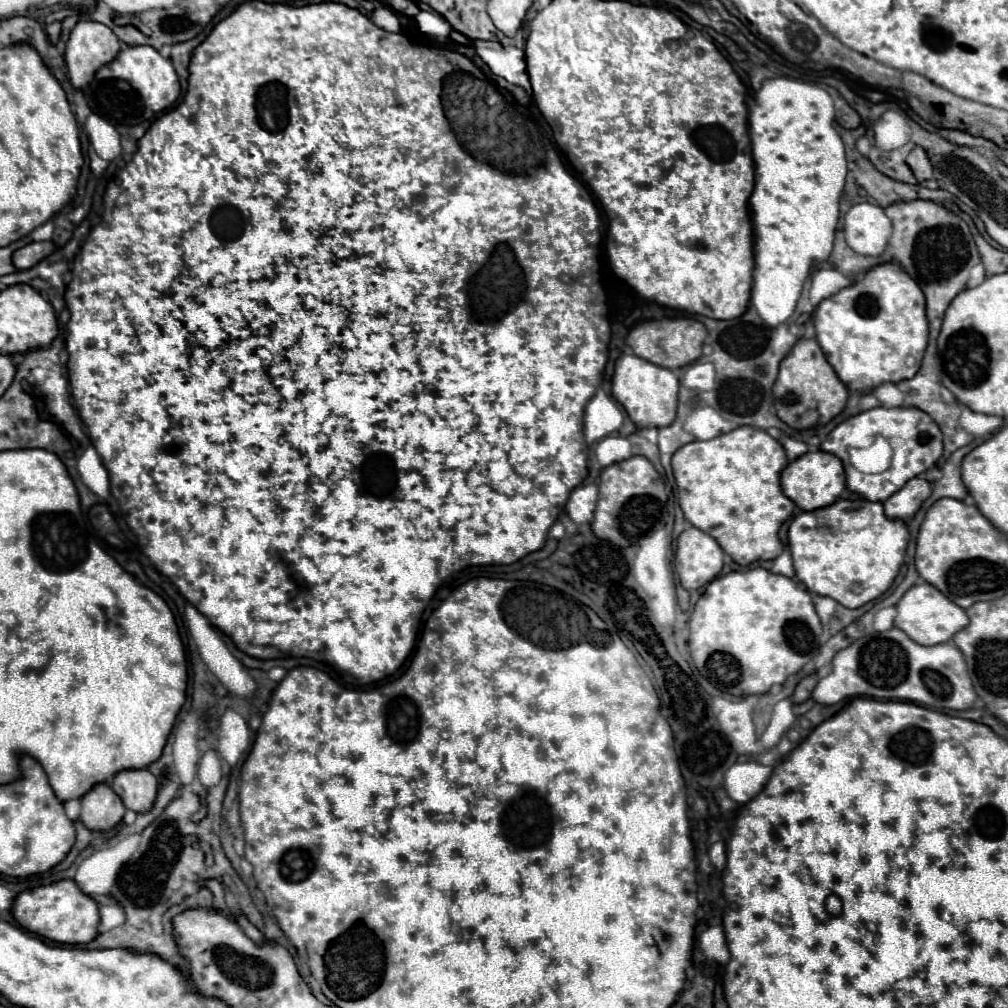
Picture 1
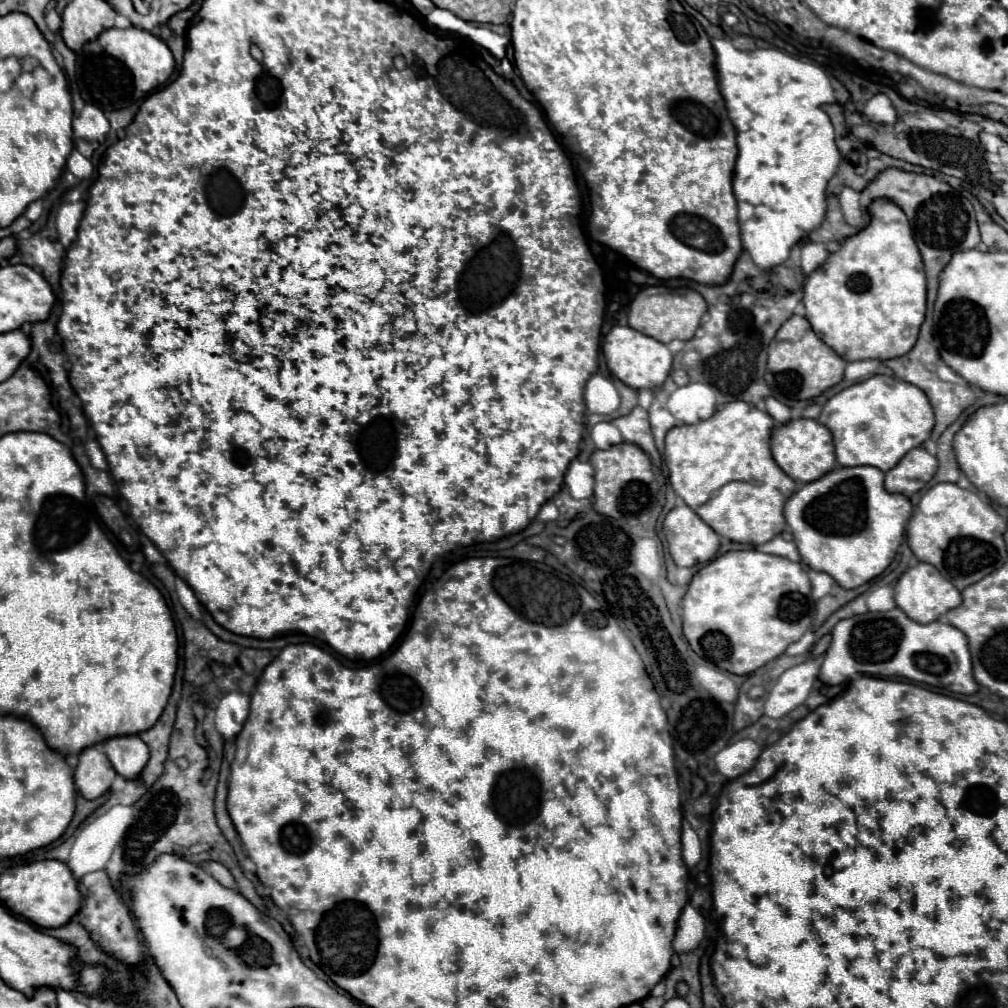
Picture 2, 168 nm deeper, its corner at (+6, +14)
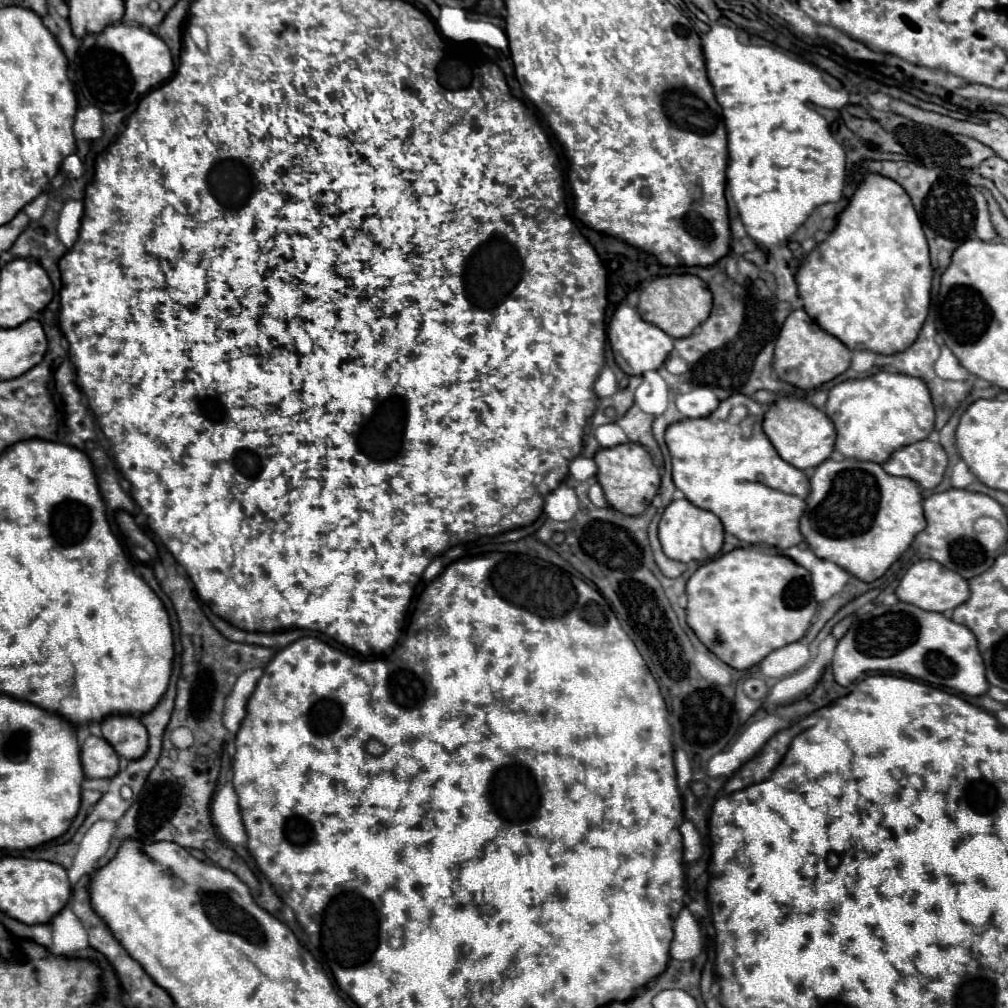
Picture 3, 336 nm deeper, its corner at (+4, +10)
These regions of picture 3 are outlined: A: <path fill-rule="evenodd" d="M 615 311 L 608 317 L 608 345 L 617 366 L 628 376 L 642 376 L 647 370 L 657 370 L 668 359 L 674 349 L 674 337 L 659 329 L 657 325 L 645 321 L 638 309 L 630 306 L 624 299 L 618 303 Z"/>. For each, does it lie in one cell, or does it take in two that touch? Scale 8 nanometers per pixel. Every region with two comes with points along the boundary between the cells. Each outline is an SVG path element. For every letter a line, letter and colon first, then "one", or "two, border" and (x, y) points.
A: one

